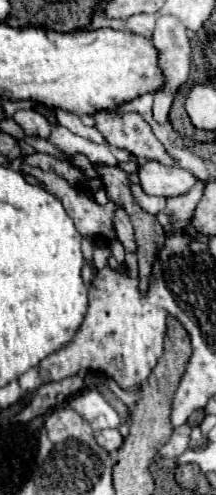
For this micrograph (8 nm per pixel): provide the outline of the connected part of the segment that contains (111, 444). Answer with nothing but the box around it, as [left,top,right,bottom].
[97,429,123,453]

